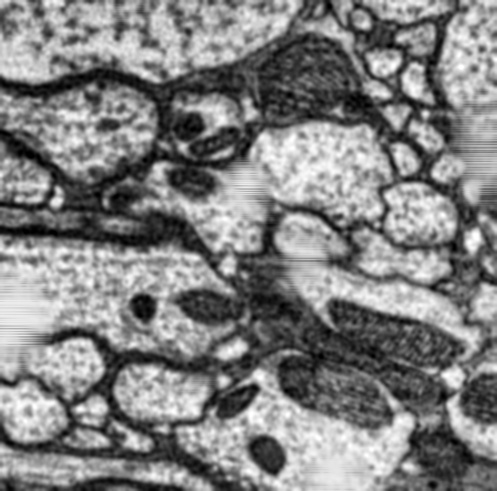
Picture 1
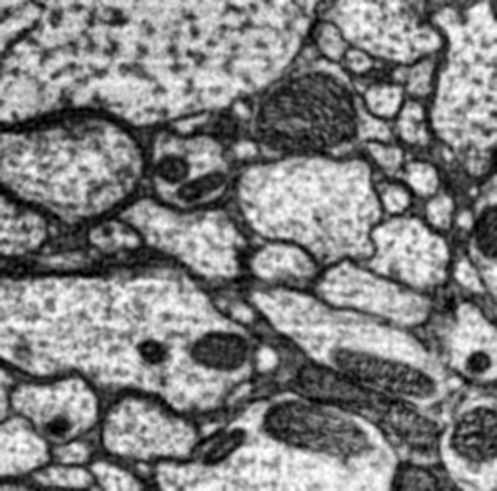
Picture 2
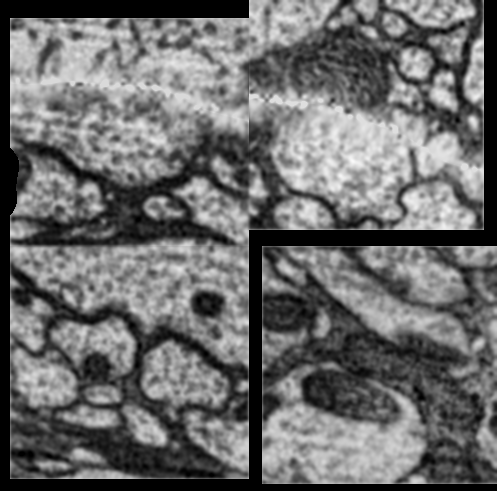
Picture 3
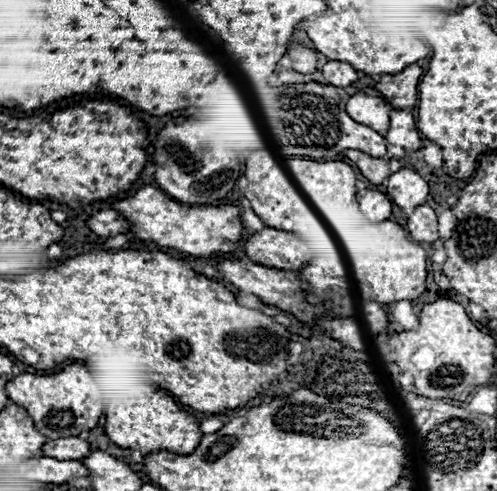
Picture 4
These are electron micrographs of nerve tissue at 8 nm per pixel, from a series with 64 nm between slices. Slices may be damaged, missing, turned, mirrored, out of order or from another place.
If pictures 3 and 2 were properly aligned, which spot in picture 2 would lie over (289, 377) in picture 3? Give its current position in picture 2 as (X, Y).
(245, 414)

